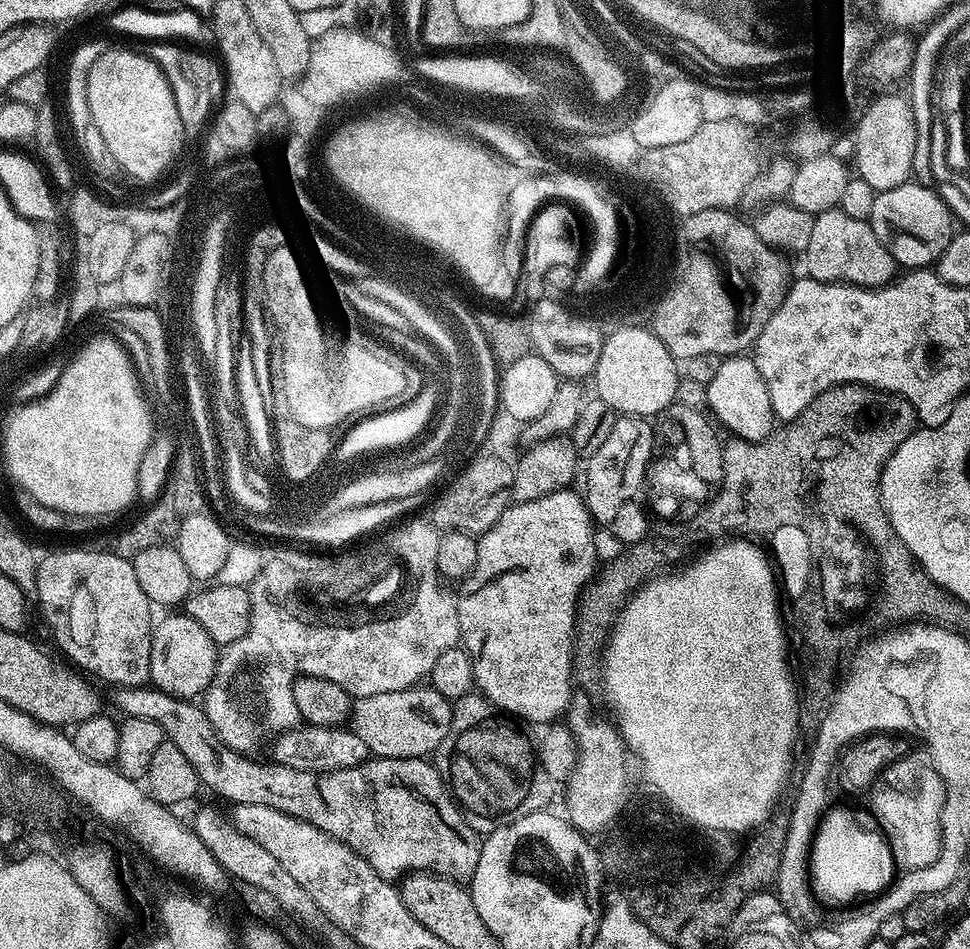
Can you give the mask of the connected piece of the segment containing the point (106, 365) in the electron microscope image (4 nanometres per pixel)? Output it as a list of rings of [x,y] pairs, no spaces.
[[[105,338],[102,342],[93,342],[86,346],[85,352],[78,354],[78,359],[72,364],[69,363],[61,374],[60,380],[52,388],[48,395],[41,395],[36,398],[36,408],[22,408],[20,416],[15,416],[12,424],[2,424],[2,434],[4,434],[4,464],[8,467],[8,472],[12,475],[12,480],[17,485],[19,491],[28,492],[38,502],[44,503],[54,510],[65,512],[66,515],[102,515],[112,518],[115,512],[120,512],[123,508],[128,508],[132,504],[132,499],[137,499],[136,478],[138,476],[139,462],[145,453],[145,441],[151,438],[152,425],[148,416],[142,412],[149,403],[142,398],[142,384],[138,379],[138,373],[133,367],[133,360],[129,352],[115,338]]]

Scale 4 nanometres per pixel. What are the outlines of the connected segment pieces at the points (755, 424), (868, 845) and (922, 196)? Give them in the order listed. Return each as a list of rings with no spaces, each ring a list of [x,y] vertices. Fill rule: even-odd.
[[[746,354],[725,357],[718,368],[718,373],[707,384],[707,407],[712,408],[713,417],[719,420],[732,434],[741,440],[756,443],[765,440],[776,428],[773,406],[770,405],[769,390],[765,379],[760,374],[755,359]]]
[[[832,810],[820,822],[810,853],[810,880],[821,901],[850,902],[858,896],[872,898],[891,887],[895,877],[892,851],[882,838],[865,828],[852,812]]]
[[[909,182],[894,186],[894,190],[877,192],[870,221],[874,234],[890,250],[897,265],[908,270],[924,270],[935,265],[942,250],[950,246],[954,235],[952,218],[954,212],[948,208],[935,187],[927,188],[924,182]]]

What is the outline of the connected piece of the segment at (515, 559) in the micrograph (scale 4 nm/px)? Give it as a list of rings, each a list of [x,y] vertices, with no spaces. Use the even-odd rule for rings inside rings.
[[[565,490],[546,494],[542,498],[512,502],[507,510],[478,540],[478,562],[474,562],[474,570],[464,577],[459,585],[461,596],[455,597],[458,626],[460,627],[460,644],[468,651],[472,660],[472,678],[479,695],[492,703],[501,713],[515,718],[517,721],[529,720],[533,726],[547,724],[563,717],[568,710],[568,702],[574,691],[574,669],[572,666],[572,650],[576,635],[576,605],[580,603],[580,593],[592,579],[598,568],[597,533],[592,533],[594,521],[583,495],[579,491]]]

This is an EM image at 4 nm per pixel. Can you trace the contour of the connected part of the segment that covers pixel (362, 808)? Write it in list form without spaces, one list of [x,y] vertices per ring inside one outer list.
[[[152,686],[117,687],[115,692],[116,704],[124,711],[125,717],[137,716],[150,718],[150,722],[158,722],[158,726],[162,726],[164,731],[164,739],[174,742],[174,746],[178,746],[178,750],[182,750],[182,755],[190,761],[190,766],[194,766],[201,785],[205,789],[209,788],[214,795],[228,800],[229,805],[265,804],[287,816],[309,820],[320,832],[348,844],[350,850],[357,852],[383,880],[396,882],[405,874],[426,872],[433,876],[445,876],[448,880],[468,882],[471,881],[474,870],[478,870],[481,833],[475,832],[468,825],[444,785],[435,763],[427,759],[382,756],[333,772],[307,772],[271,762],[263,764],[260,760],[251,760],[251,755],[241,754],[223,744],[199,703],[179,700]]]

